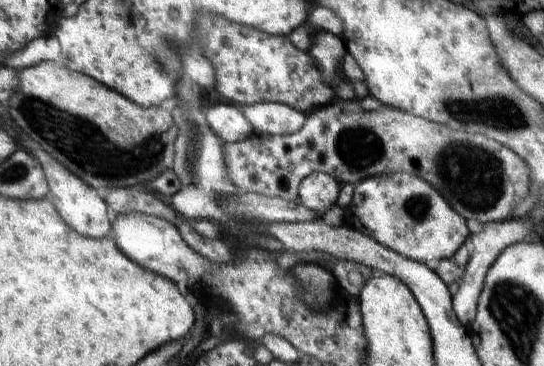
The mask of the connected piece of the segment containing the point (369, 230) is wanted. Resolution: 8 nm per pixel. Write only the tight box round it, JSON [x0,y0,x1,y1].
[344,171,472,264]

